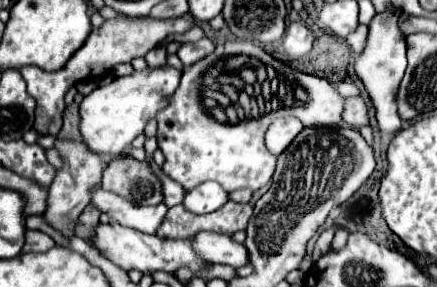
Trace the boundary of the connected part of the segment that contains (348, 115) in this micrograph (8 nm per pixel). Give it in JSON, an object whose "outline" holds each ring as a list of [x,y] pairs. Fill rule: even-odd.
{"outline":[[[349,97],[349,99],[345,99],[343,121],[349,123],[351,127],[357,127],[357,129],[363,127],[363,125],[369,125],[367,103],[361,97]]]}

